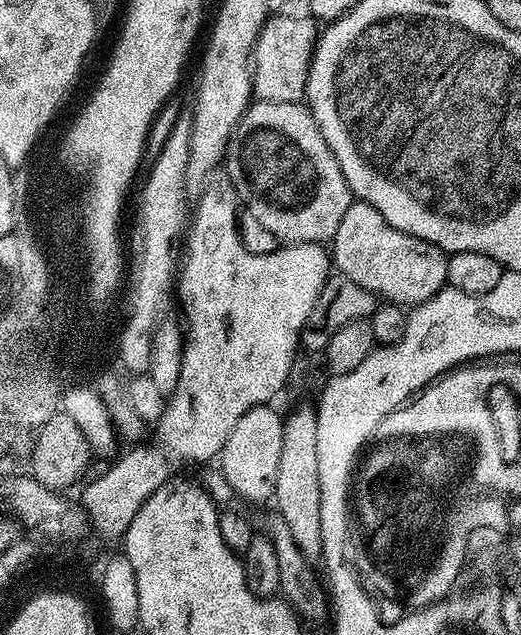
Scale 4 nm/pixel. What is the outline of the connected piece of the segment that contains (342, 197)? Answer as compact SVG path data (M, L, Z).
M256 99L239 124L227 144L225 175L235 188L242 207L279 242L287 244L322 244L335 239L337 226L345 218L345 210L353 202L351 188L341 174L341 166L329 150L311 109L306 103L290 104Z

